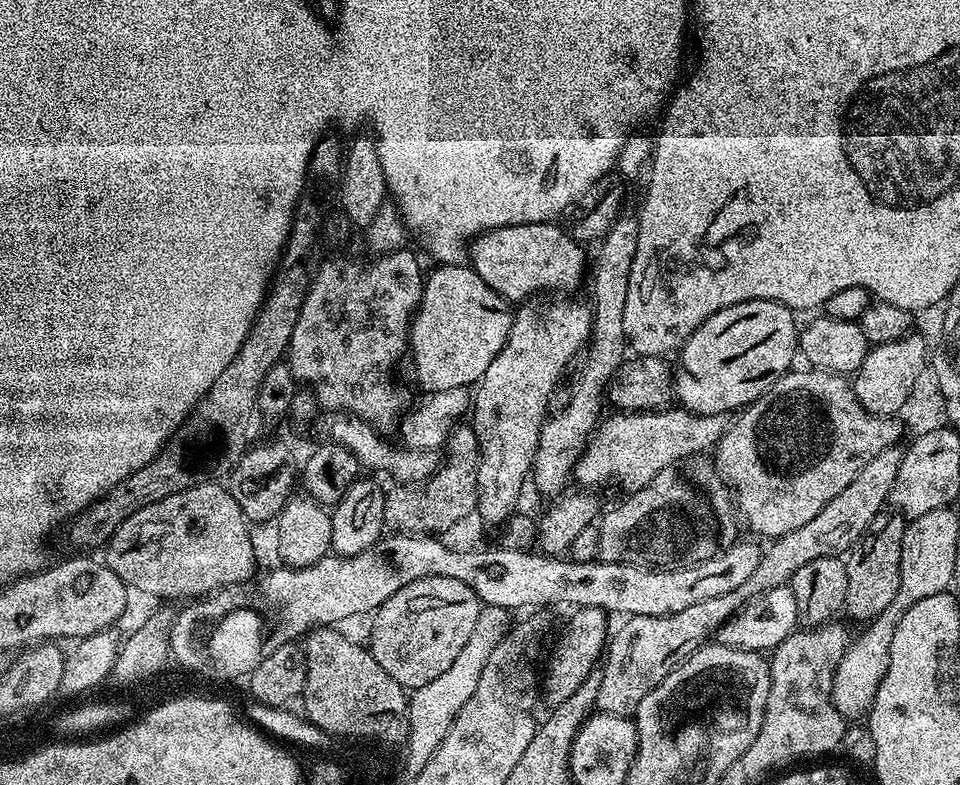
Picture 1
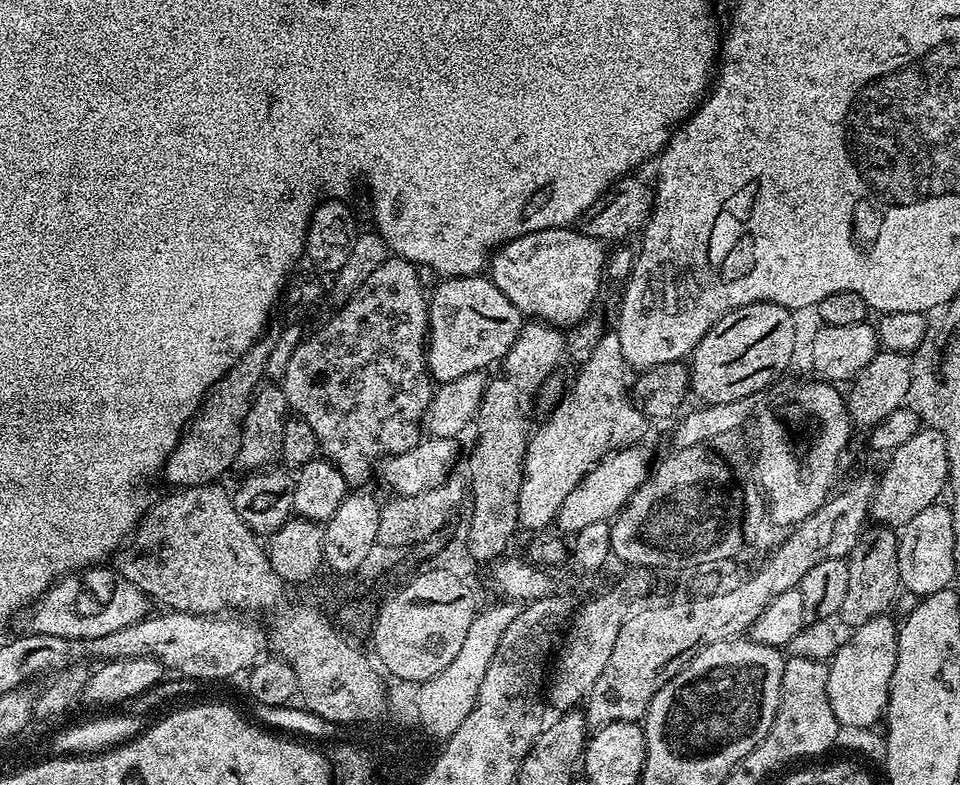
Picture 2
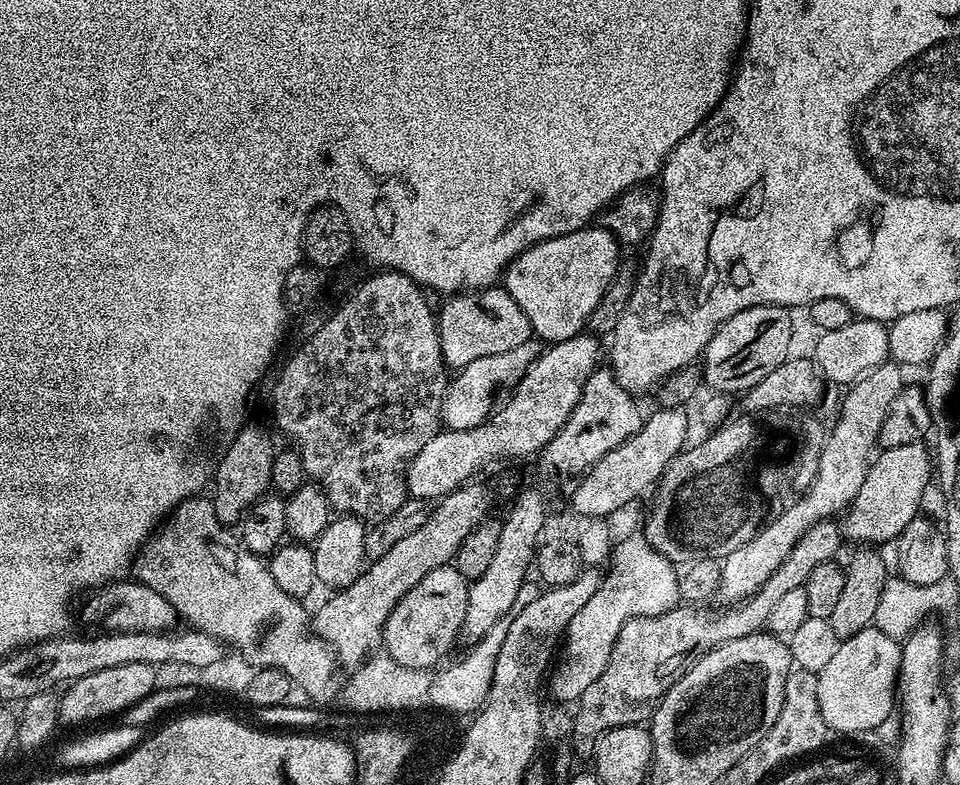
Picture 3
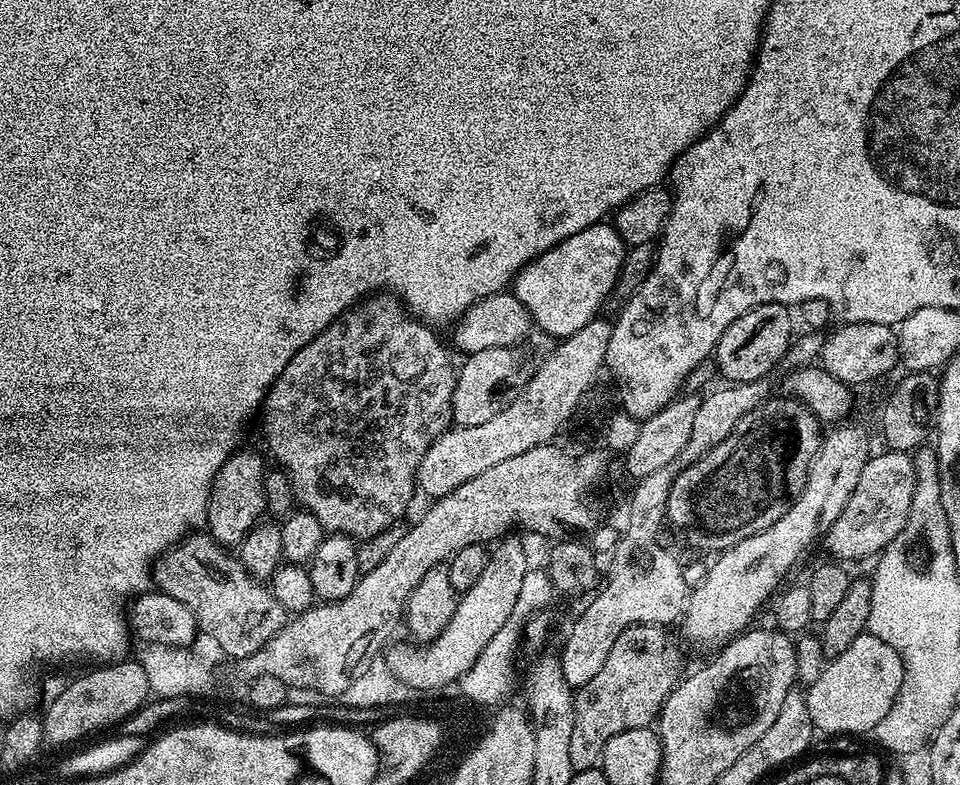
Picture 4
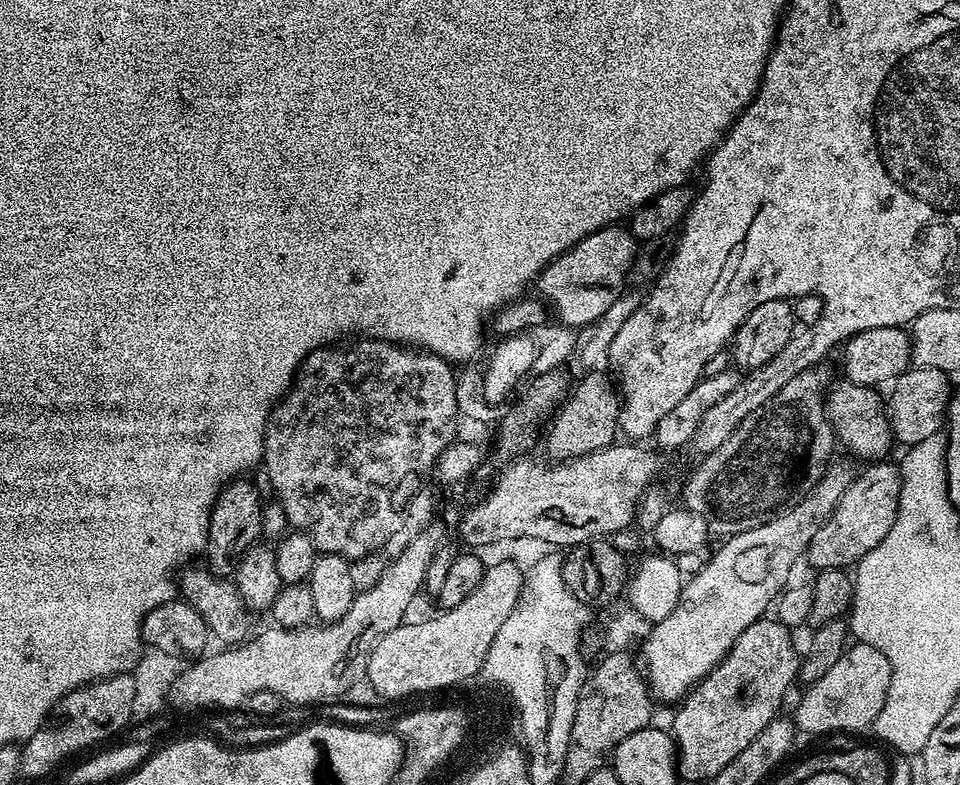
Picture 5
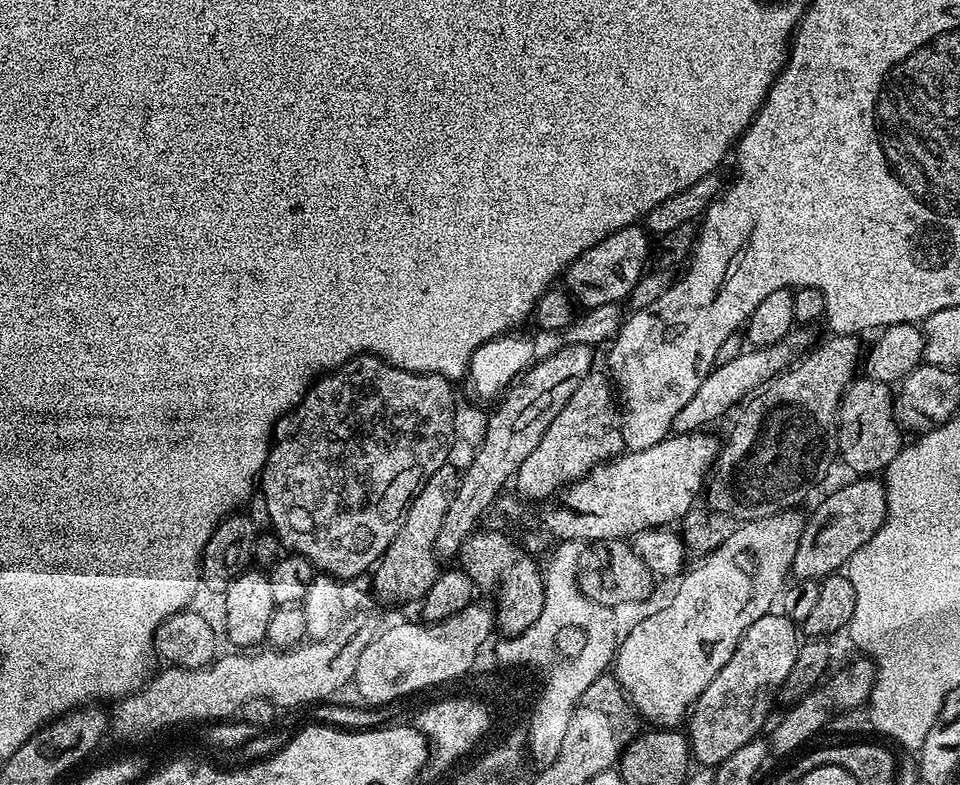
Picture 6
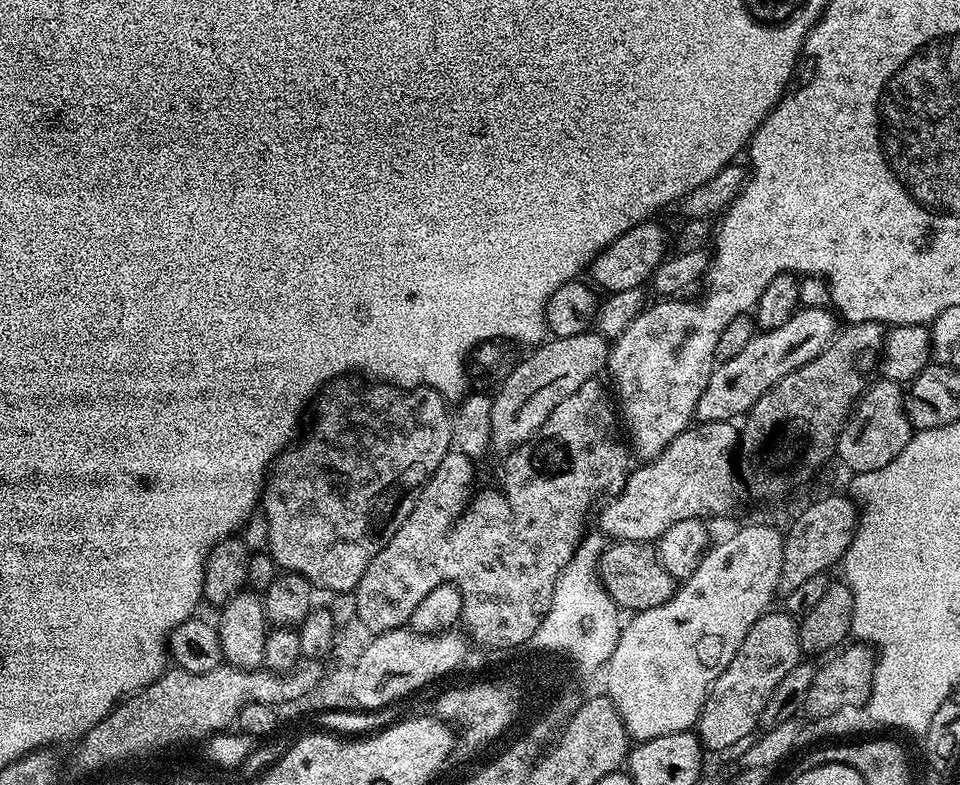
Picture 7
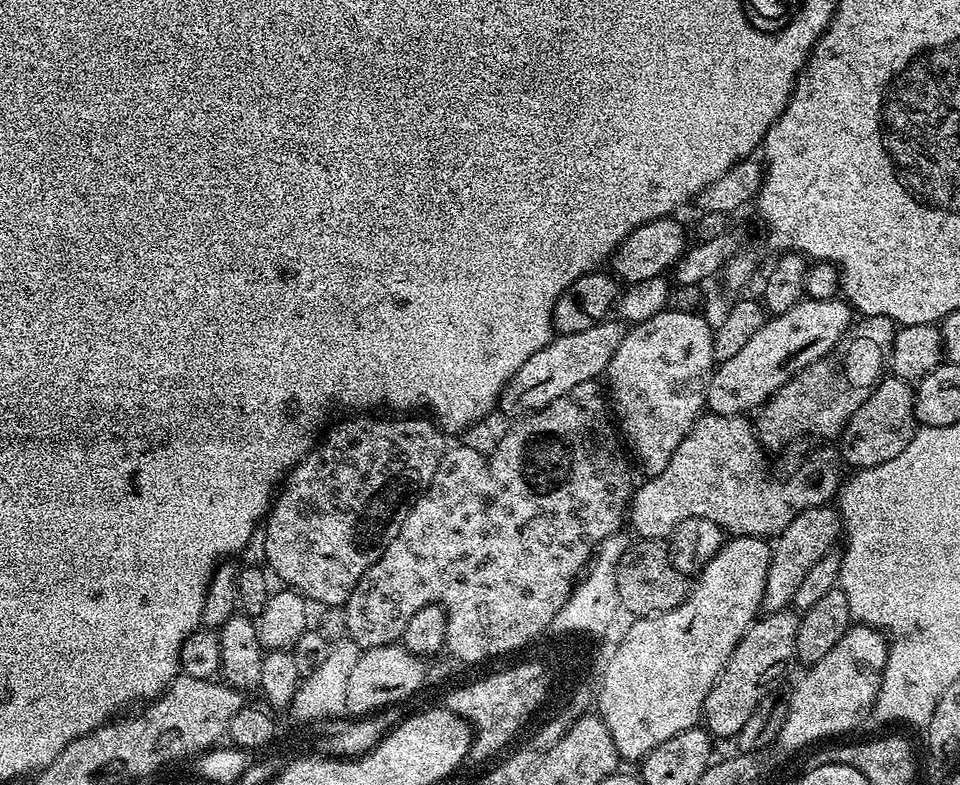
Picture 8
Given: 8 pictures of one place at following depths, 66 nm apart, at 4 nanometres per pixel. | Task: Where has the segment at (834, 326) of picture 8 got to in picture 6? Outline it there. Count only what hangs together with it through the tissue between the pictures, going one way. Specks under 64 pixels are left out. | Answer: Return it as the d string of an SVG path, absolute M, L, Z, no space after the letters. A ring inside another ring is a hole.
M793 330L789 332L787 340L781 340L780 343L772 344L769 348L753 347L751 350L740 352L738 358L734 358L734 362L717 364L706 378L706 382L702 382L702 386L698 386L694 398L690 398L690 402L686 402L686 407L672 423L672 432L698 432L707 429L712 426L708 424L714 423L719 416L730 411L736 403L739 405L741 402L747 401L757 389L785 371L797 359L801 350L809 347L808 336L804 332L807 331Z

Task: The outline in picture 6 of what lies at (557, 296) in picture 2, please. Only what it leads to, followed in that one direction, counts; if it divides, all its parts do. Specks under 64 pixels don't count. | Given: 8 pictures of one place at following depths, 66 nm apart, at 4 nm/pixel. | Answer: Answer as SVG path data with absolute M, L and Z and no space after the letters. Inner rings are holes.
M634 223L602 238L594 246L590 246L590 250L582 253L567 270L566 288L573 301L579 307L581 304L581 309L584 310L602 306L603 303L620 304L627 301L649 264L649 233L639 223Z

